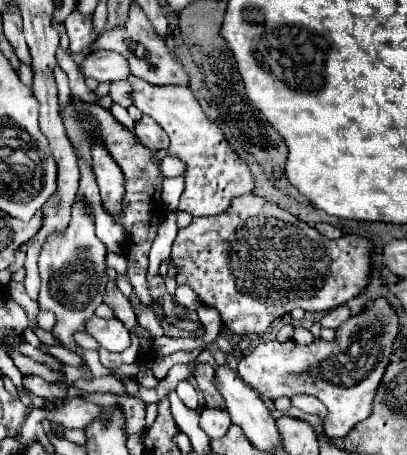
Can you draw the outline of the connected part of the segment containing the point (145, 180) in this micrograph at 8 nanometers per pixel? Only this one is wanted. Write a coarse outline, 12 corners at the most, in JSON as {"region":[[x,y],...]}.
{"region":[[88,105],[126,177],[128,277],[144,307],[148,251],[162,211],[162,173],[108,109]]}

